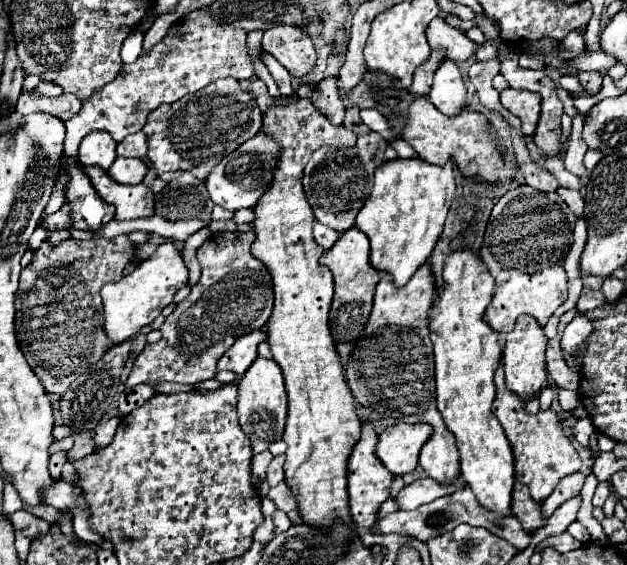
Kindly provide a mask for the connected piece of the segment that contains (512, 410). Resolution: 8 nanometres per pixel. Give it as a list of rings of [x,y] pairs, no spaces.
[[[502,362],[494,378],[496,378],[496,400],[492,404],[492,412],[500,420],[506,432],[506,438],[512,446],[514,478],[530,488],[530,496],[536,502],[544,502],[552,494],[552,488],[556,488],[556,484],[564,476],[580,470],[580,456],[574,450],[570,438],[564,434],[564,426],[554,410],[538,412],[536,416],[524,410],[524,402],[520,400],[520,396],[510,392],[504,384],[504,364]]]

